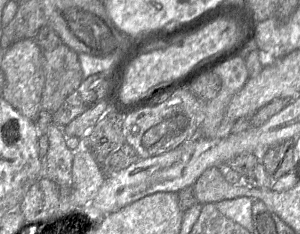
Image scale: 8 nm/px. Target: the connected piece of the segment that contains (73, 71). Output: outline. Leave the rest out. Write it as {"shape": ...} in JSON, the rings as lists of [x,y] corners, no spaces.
{"shape":[[[64,43],[42,51],[45,86],[41,109],[55,113],[83,81],[78,53]]]}

